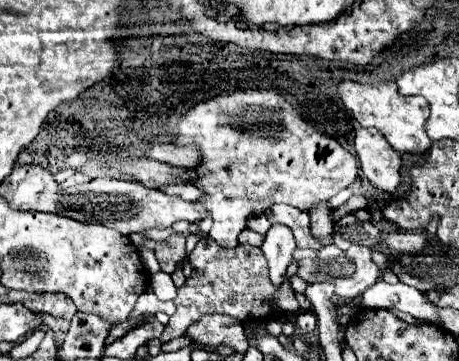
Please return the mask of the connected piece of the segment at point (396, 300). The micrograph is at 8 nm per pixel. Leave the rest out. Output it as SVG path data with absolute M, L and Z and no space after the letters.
M378 280L360 296L360 304L366 308L398 308L418 316L418 290L402 282L386 284Z

